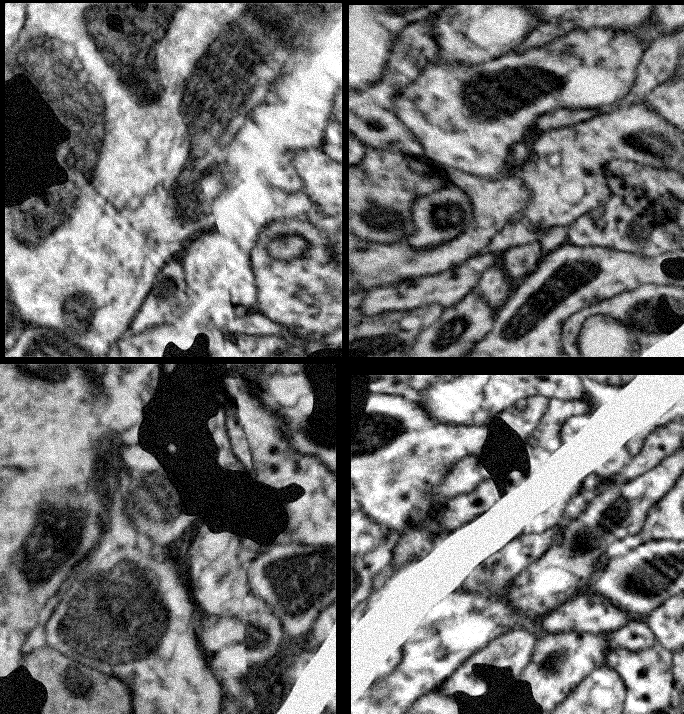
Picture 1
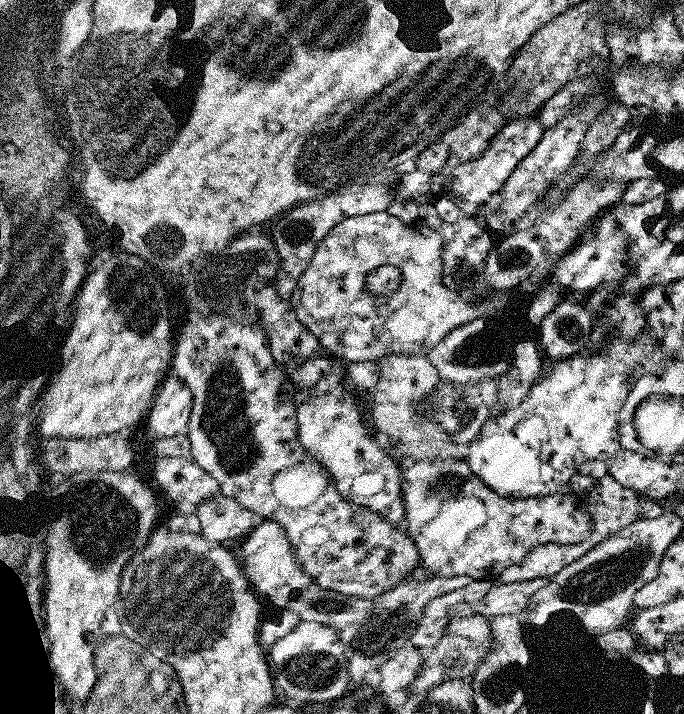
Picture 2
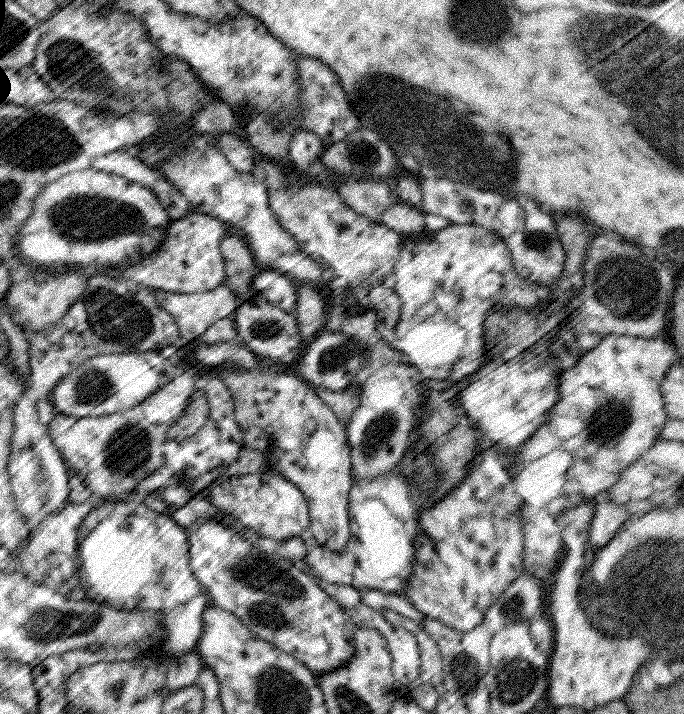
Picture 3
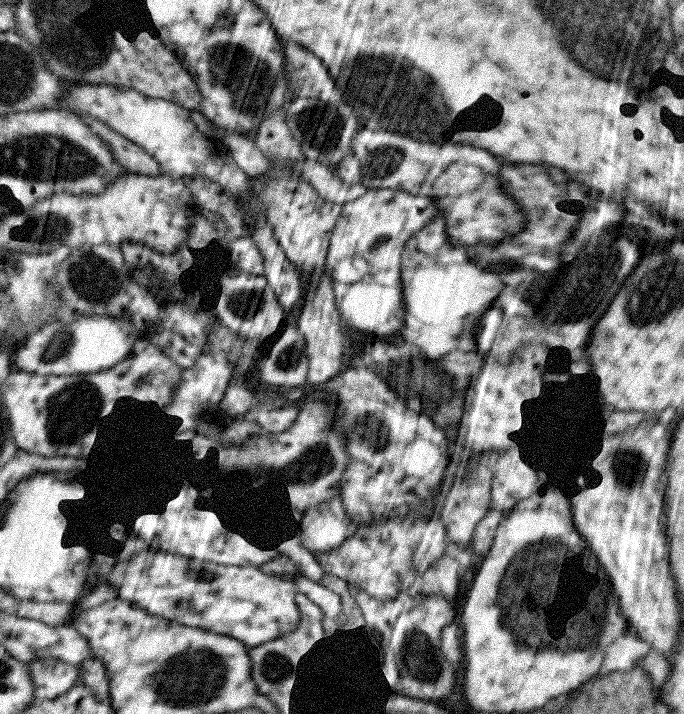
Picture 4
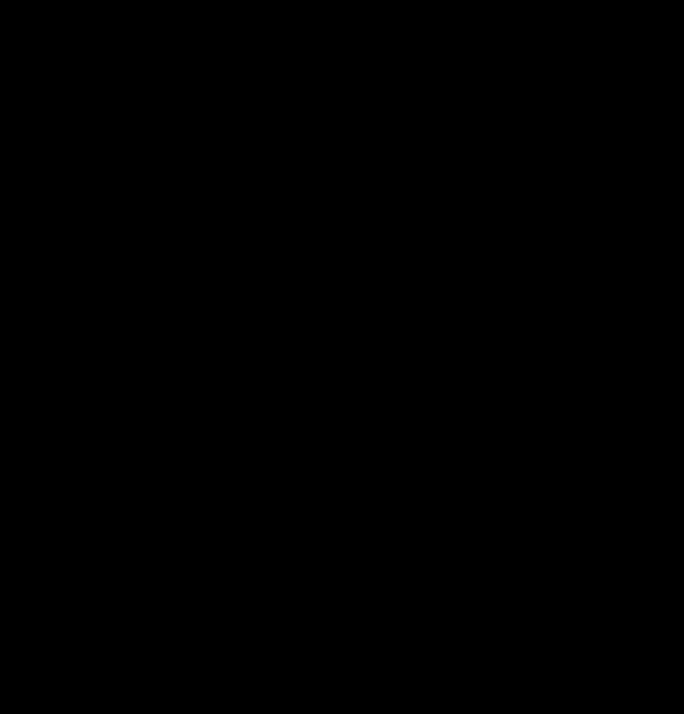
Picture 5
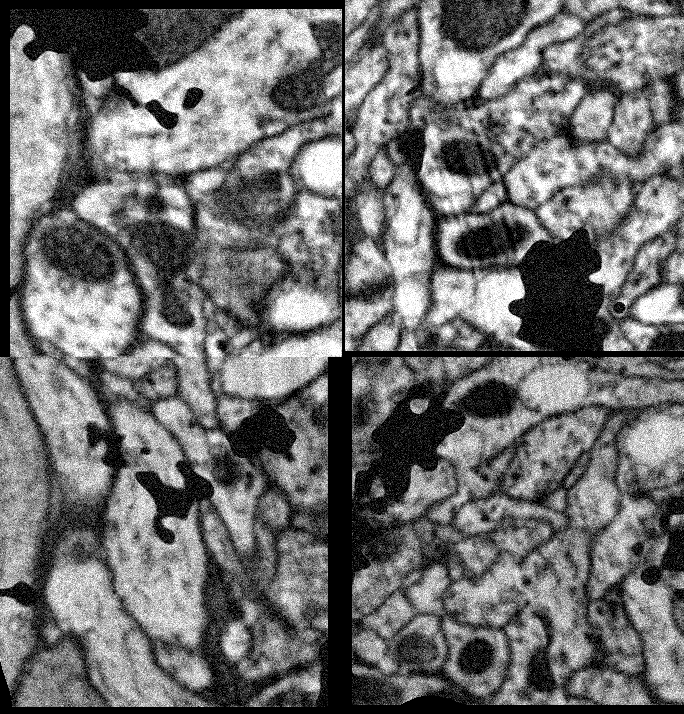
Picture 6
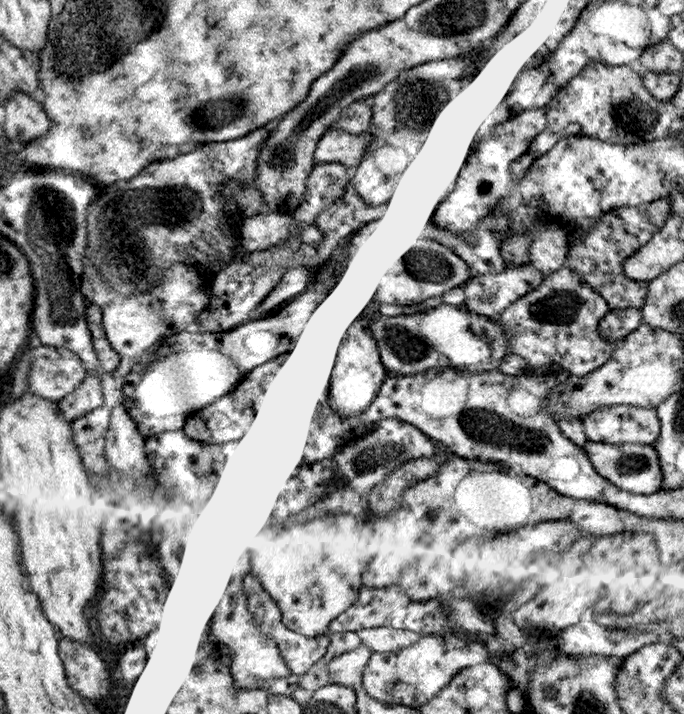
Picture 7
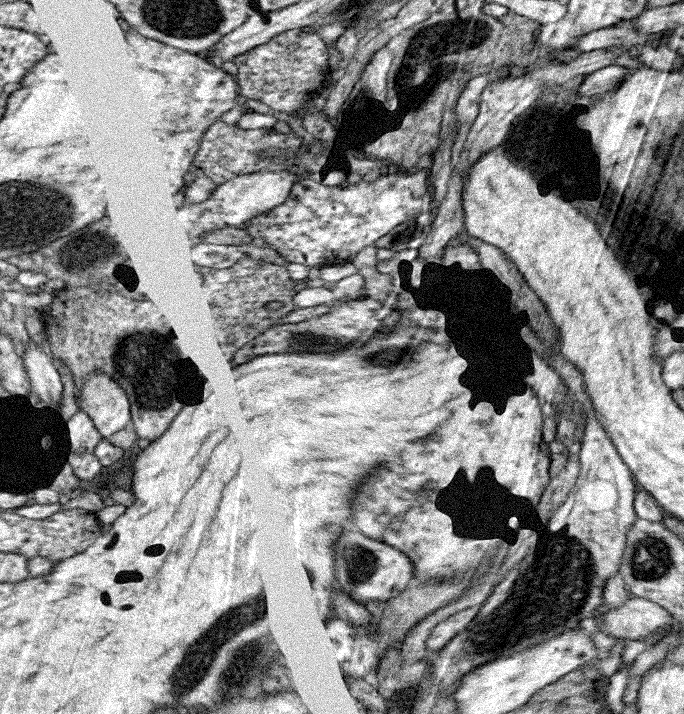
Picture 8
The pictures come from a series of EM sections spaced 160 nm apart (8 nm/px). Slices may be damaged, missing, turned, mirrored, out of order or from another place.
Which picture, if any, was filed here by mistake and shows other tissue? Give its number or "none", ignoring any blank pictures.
8

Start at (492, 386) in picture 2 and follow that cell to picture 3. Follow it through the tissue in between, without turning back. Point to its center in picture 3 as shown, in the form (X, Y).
(344, 403)

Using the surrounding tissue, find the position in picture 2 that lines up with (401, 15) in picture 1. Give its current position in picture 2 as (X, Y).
(526, 97)

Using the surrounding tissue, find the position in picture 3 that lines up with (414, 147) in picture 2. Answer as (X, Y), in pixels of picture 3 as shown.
(410, 155)

